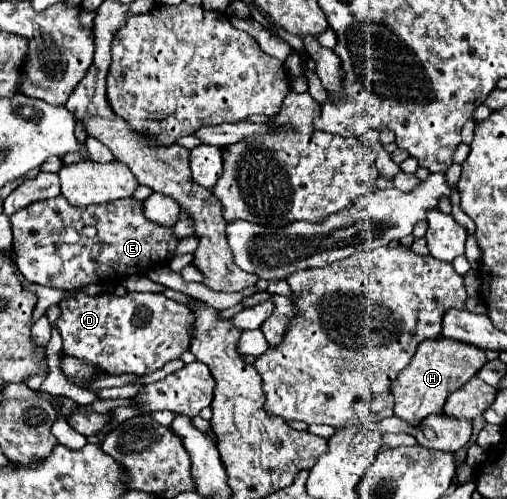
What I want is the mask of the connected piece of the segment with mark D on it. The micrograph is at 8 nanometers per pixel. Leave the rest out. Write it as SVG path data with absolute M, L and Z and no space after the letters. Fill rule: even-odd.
M81 290L73 292L71 296L57 302L61 308L61 316L55 322L55 328L59 330L63 338L63 356L73 356L79 360L87 360L95 368L99 368L103 374L149 374L159 370L167 360L179 358L185 350L189 350L191 344L191 324L193 314L189 306L179 304L175 300L165 298L163 294L135 294L129 292L125 296L115 294L97 294L89 296Z

